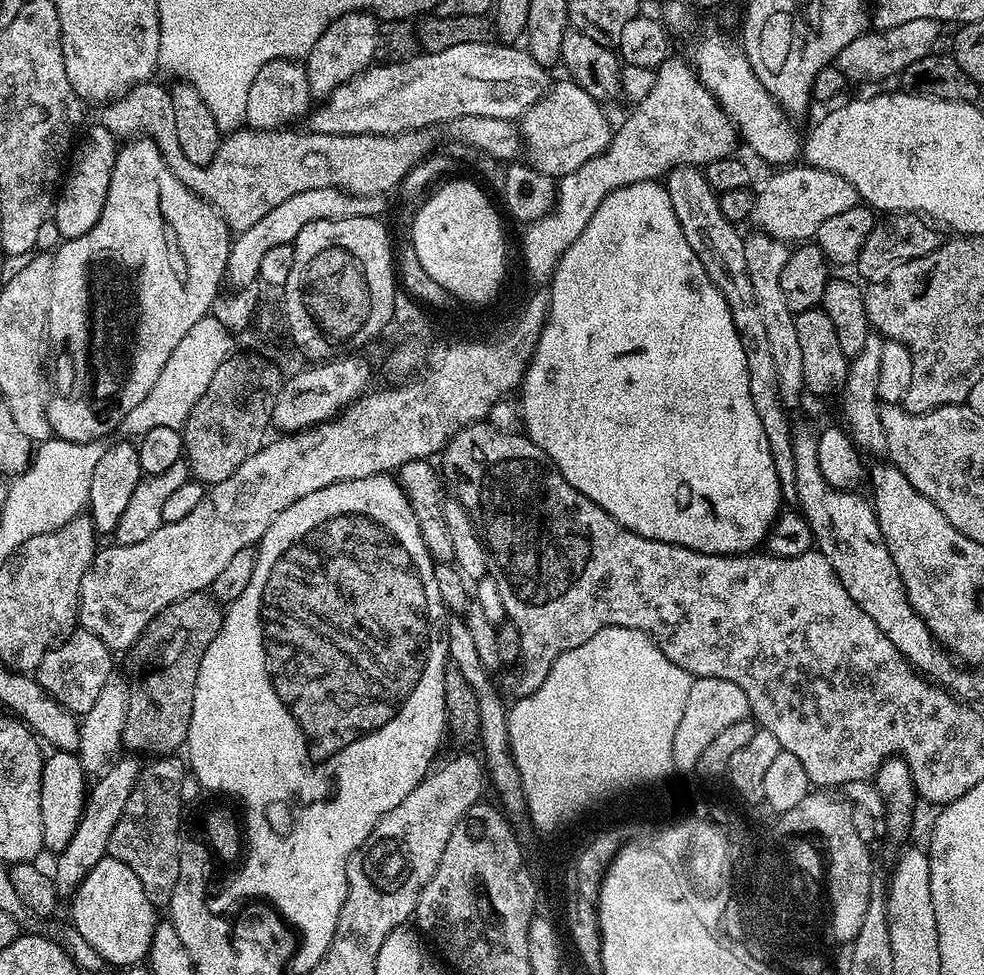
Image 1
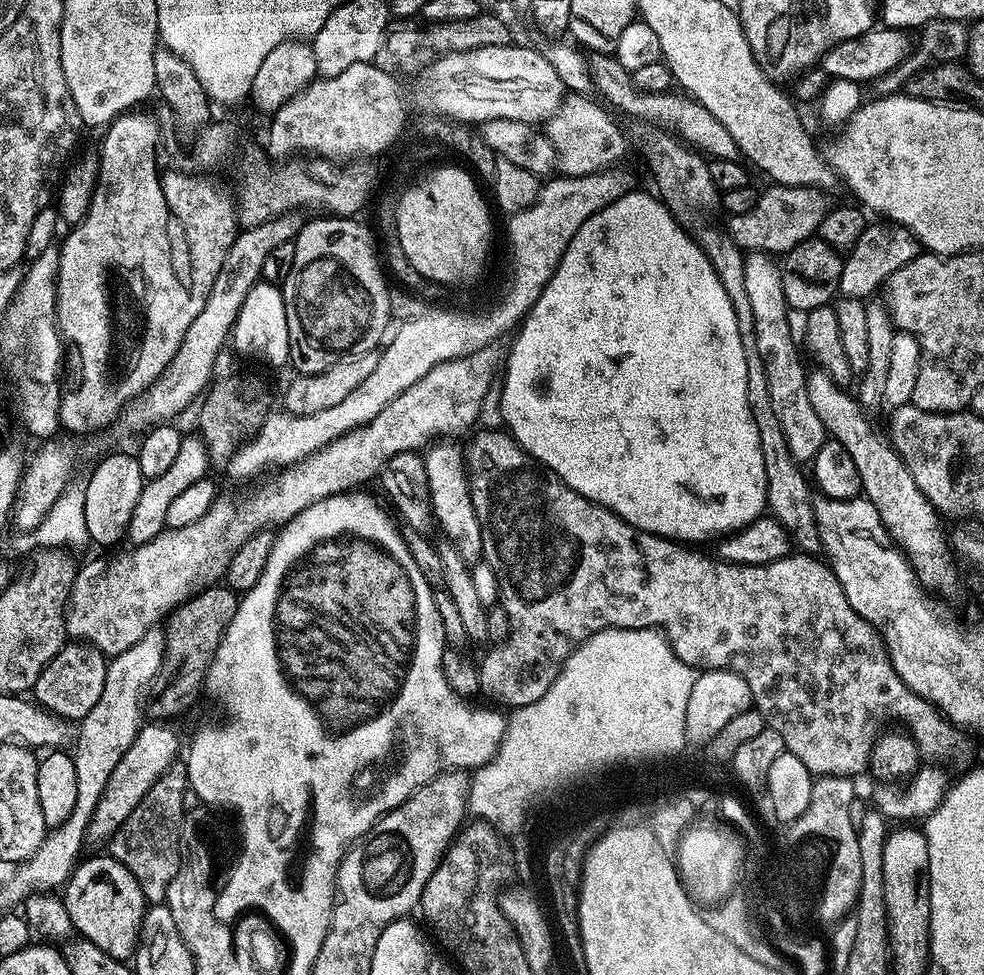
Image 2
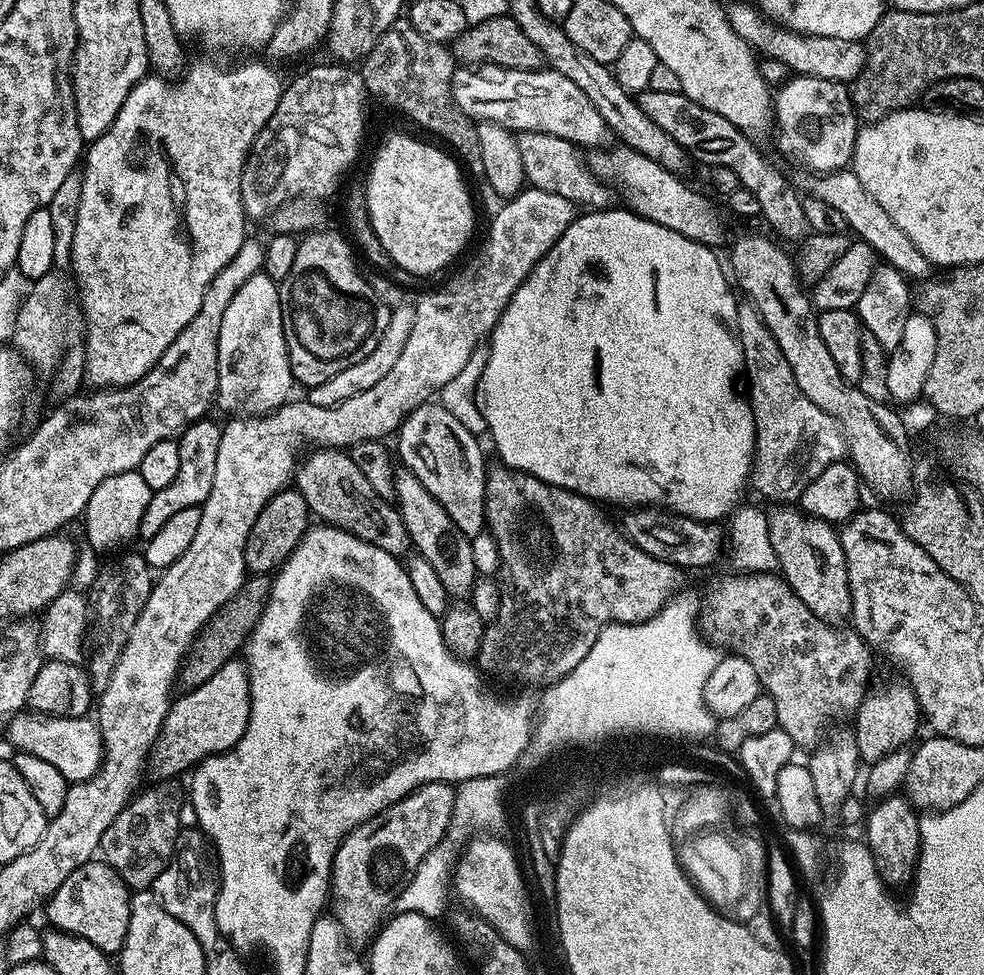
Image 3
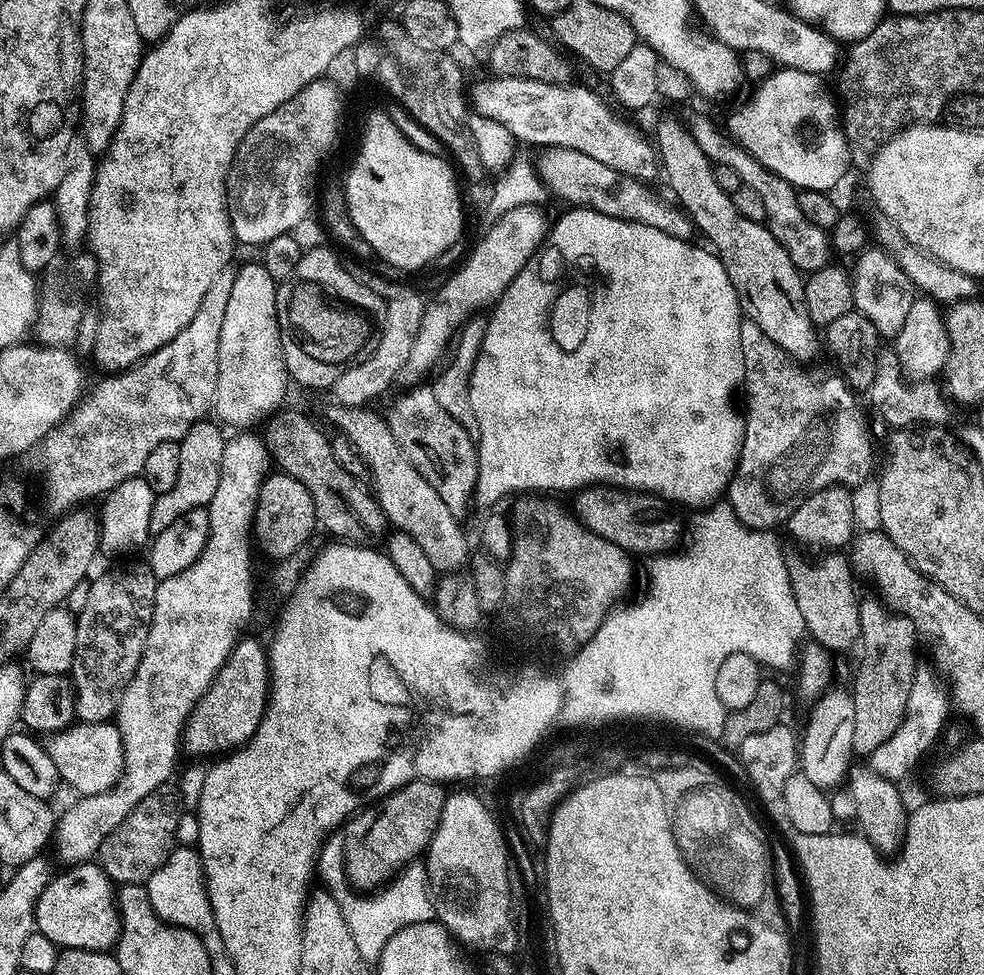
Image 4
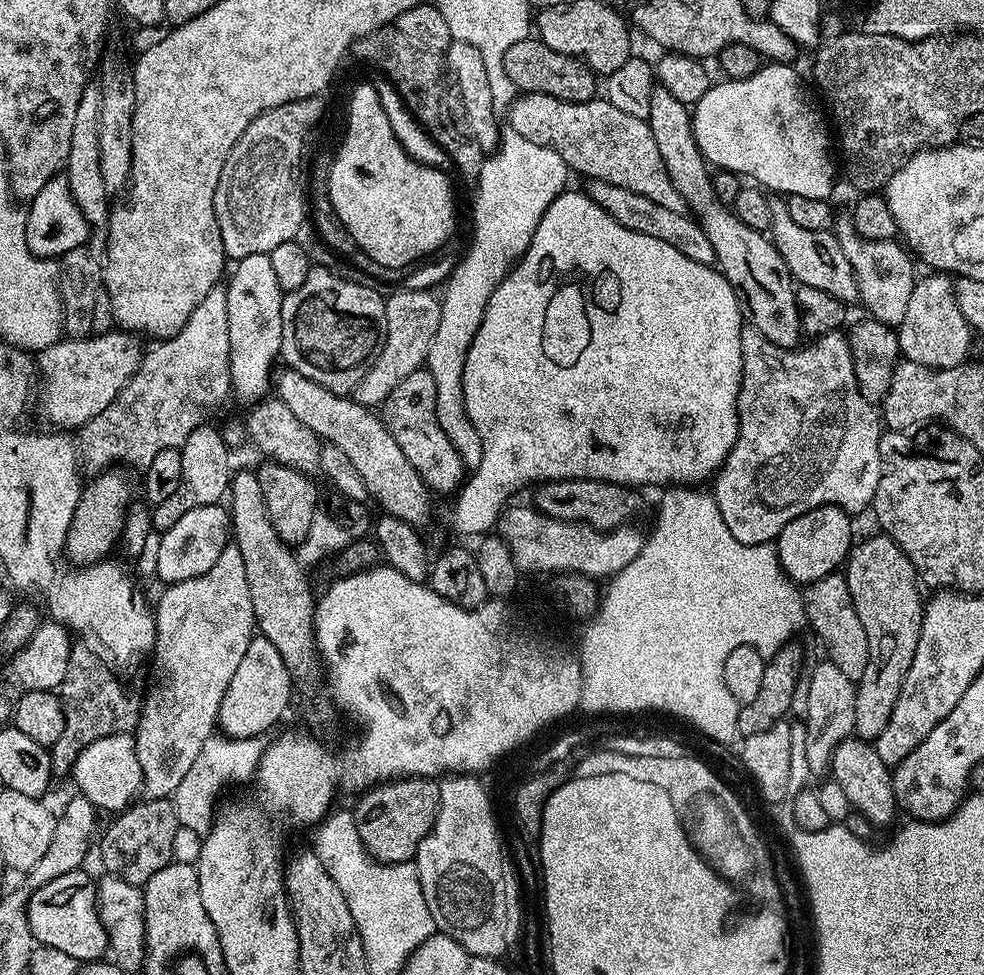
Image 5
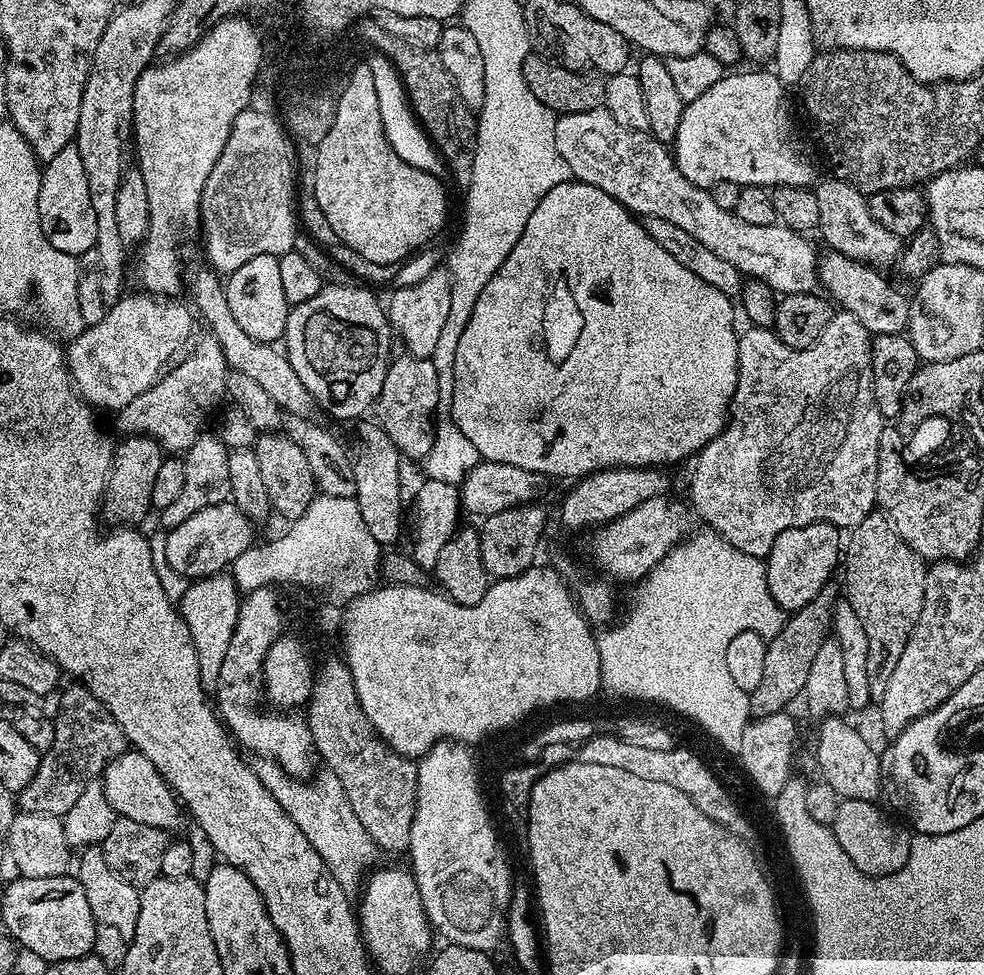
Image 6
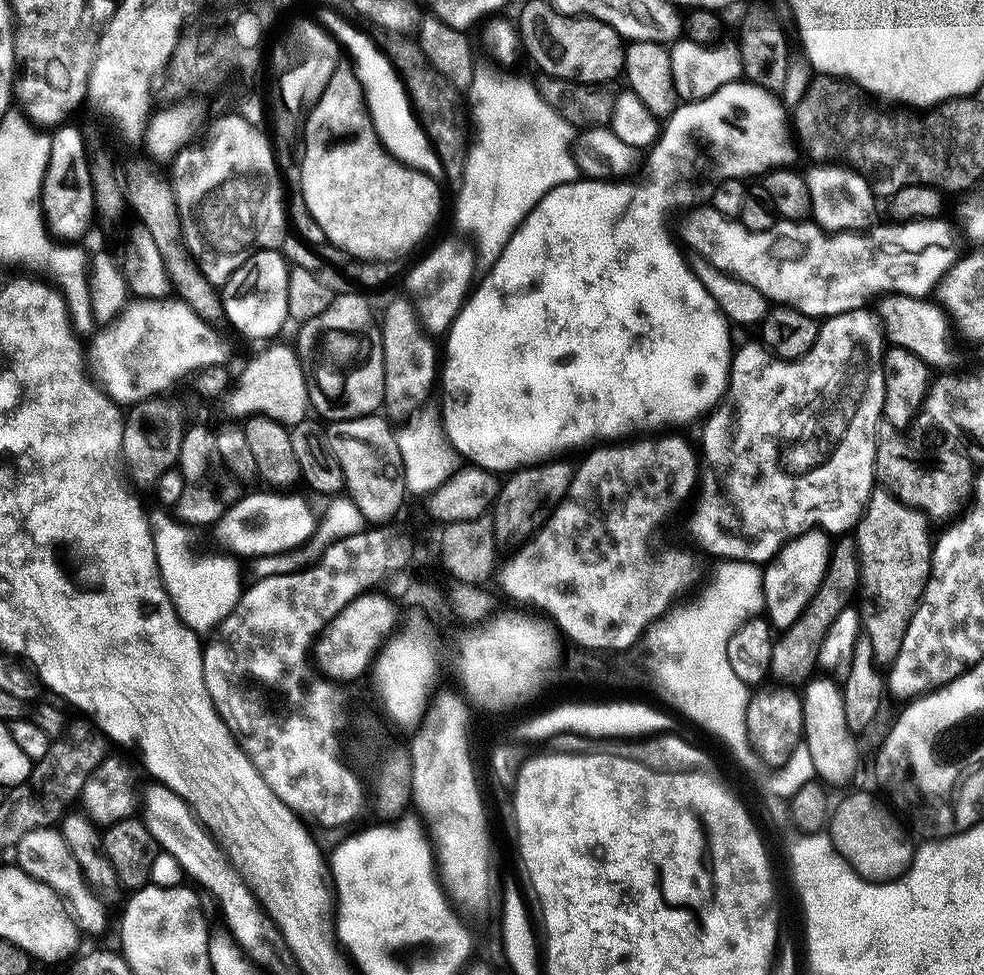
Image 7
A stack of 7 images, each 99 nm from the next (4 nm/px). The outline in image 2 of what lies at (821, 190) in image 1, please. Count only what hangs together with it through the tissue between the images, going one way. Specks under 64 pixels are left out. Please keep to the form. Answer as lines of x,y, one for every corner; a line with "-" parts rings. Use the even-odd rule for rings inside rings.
768,186
768,189
760,192
754,210
727,217
727,235
740,249
748,252
769,254
789,252
791,248
798,246
798,242
809,239
819,229
826,211
824,196
823,191
815,188

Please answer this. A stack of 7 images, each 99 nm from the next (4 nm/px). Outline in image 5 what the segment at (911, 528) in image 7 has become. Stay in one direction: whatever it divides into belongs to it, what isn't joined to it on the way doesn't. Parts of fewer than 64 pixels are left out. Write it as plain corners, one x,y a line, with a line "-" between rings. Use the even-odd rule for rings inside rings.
875,535
866,537
861,544
859,541
846,561
850,598
854,602
854,610
858,610
858,619
861,620
862,626
866,626
866,642
870,646
870,658
866,658
866,670
862,678
855,681
854,732
859,739
869,742
874,742
878,734
886,730
886,722
890,722
890,710
894,710
894,702
898,702
898,694
902,690
906,670
910,670
914,650
918,650
918,634
922,630
925,606
925,601
922,596
920,600
920,592
916,589
918,577
910,558
904,556
902,549
890,536

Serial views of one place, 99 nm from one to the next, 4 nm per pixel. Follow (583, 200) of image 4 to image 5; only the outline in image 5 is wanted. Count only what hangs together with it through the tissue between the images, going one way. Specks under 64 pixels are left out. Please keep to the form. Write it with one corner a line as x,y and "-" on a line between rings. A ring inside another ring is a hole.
589,179
587,184
586,195
598,206
602,206
606,210
606,214
610,214
610,218
617,220
622,226
626,226
638,234
650,234
650,238
658,238
662,242
674,246
674,250
682,250
682,254
686,254
686,258
694,258
694,262
715,265
714,246
710,246
710,238
706,238
699,223
691,215
685,214
683,211
666,210
666,206
660,206
658,202
644,198
642,194
634,194
634,190
614,186
610,182

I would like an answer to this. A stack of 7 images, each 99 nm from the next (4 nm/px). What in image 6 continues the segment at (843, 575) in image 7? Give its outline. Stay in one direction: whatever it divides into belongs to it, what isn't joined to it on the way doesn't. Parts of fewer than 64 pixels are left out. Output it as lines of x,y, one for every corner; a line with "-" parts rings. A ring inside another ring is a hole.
832,582
824,584
818,595
806,606
791,613
785,619
782,630
778,630
778,634
768,641
762,682
758,682
748,701
748,710
753,717
778,714
789,707
791,700
801,699
806,677
810,675
810,665
818,654
818,646
829,639
832,631
832,611
842,596
841,589
834,585

